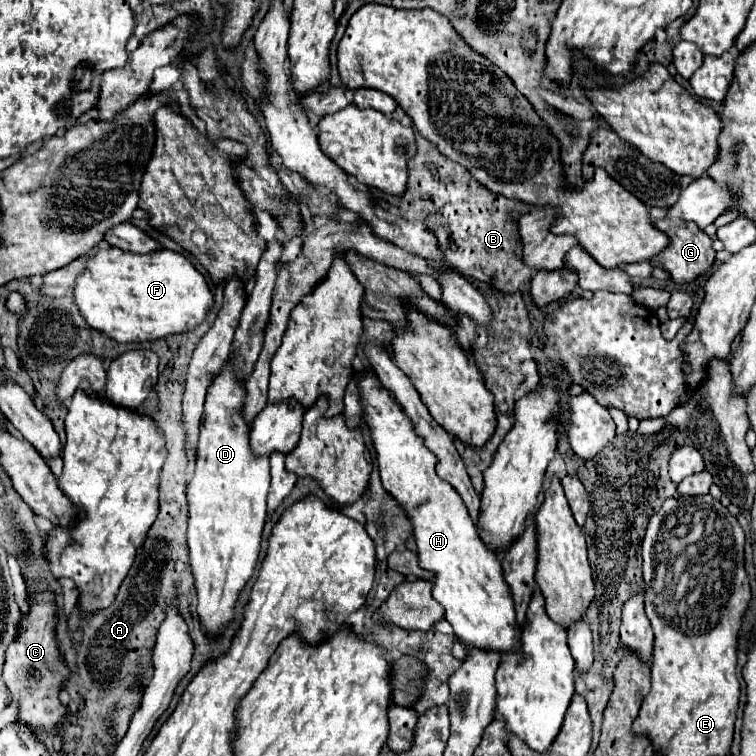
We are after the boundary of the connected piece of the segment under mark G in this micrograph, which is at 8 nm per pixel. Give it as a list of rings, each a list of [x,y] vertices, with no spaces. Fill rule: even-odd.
[[[669,218],[655,220],[655,226],[657,226],[661,232],[665,232],[671,242],[669,242],[669,246],[667,246],[661,254],[653,256],[651,262],[653,262],[655,266],[659,266],[659,268],[669,270],[669,272],[671,272],[671,278],[673,278],[675,282],[679,282],[679,284],[691,282],[691,280],[695,280],[699,274],[707,272],[707,270],[713,266],[713,262],[715,262],[715,250],[711,248],[711,246],[713,246],[713,240],[711,240],[711,236],[707,236],[699,226],[695,226],[693,222],[673,222],[673,220],[669,220]]]

